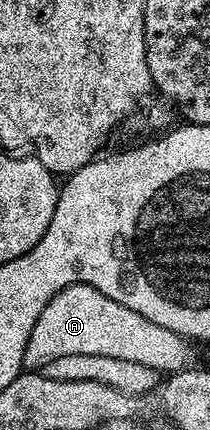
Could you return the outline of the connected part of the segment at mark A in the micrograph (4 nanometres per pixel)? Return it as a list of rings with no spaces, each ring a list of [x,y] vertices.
[[[72,285],[56,293],[51,303],[43,307],[27,339],[24,368],[39,371],[45,363],[63,355],[99,355],[131,360],[170,374],[186,368],[188,347],[186,338],[167,327],[159,327],[159,323],[151,323],[151,319],[143,319],[143,315],[131,311],[131,307],[115,303],[115,299],[107,299],[107,295],[95,291],[95,287]]]

